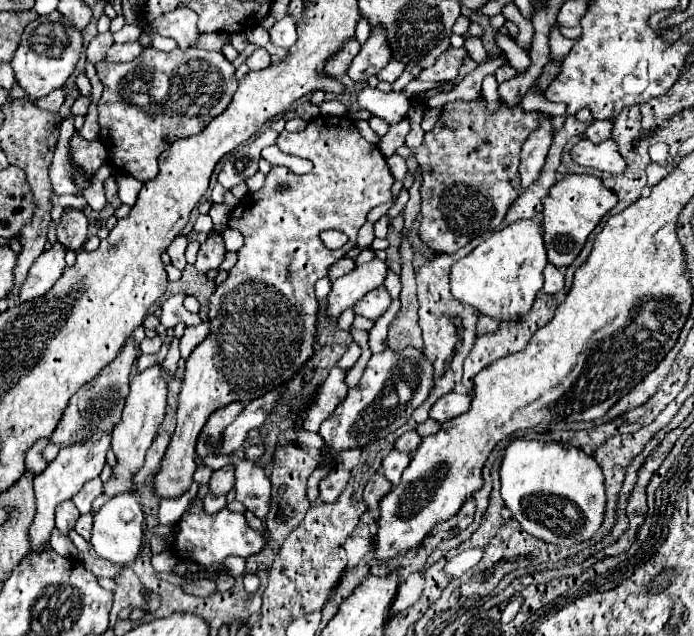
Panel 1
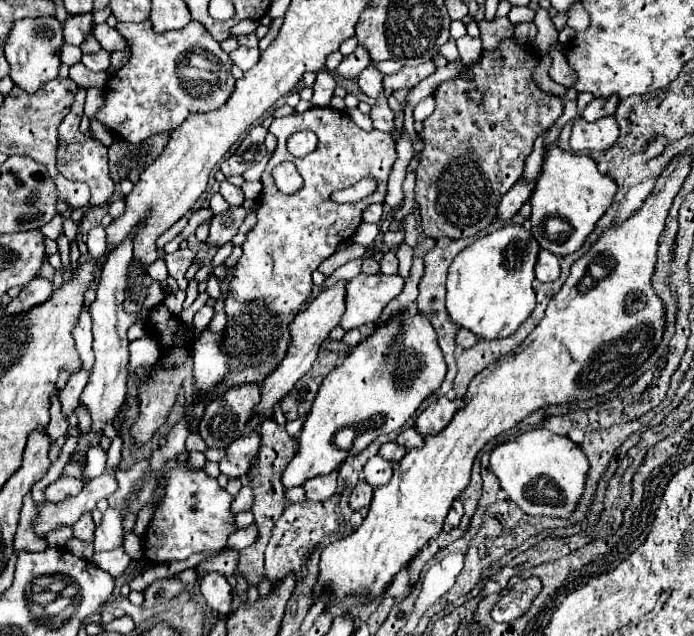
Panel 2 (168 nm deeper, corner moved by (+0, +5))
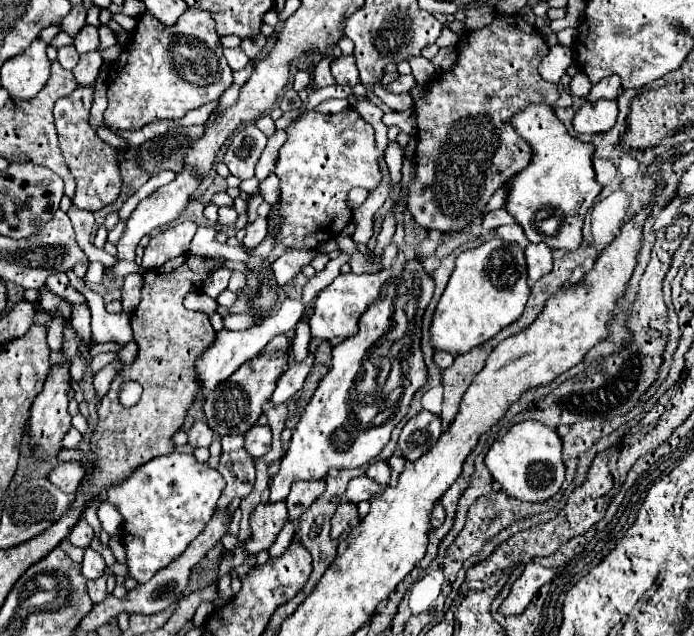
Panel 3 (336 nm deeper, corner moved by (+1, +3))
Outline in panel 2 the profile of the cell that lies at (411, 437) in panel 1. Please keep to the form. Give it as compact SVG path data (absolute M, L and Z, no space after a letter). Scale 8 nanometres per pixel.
M396 441L384 443L384 445L380 447L380 455L386 457L388 461L392 461L392 463L398 463L398 461L404 457L404 453L406 453L406 447L400 445L400 443L396 443Z

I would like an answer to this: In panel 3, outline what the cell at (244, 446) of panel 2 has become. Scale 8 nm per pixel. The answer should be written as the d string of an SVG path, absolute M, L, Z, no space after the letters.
M255 425L247 435L245 435L245 449L257 459L265 455L271 447L271 427L269 425Z

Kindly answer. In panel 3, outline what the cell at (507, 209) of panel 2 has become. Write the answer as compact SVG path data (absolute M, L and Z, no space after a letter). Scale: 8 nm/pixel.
M497 209L497 211L491 211L483 217L481 227L487 229L487 231L493 231L493 229L497 229L501 225L507 225L507 223L515 223L515 219L505 209Z

